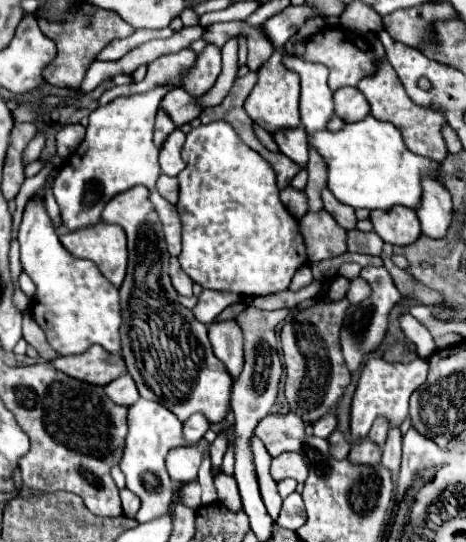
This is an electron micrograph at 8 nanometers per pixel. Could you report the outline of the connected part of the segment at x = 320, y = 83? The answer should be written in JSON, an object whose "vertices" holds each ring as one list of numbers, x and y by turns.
{"vertices":[[283,55,283,65,301,75,301,121,307,133,323,131,333,115,333,91,327,85,327,67]]}

